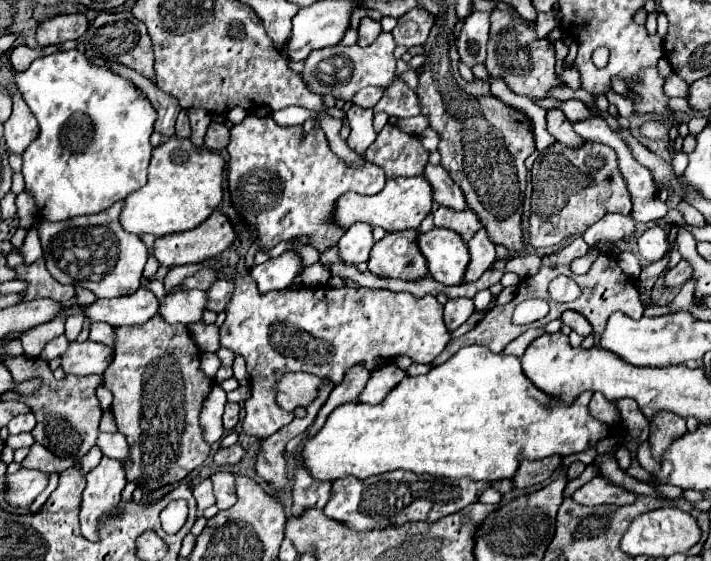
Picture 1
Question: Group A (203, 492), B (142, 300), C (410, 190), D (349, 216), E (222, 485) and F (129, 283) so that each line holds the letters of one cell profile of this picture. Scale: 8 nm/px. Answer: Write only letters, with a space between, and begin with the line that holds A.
A
B
C D
E
F

